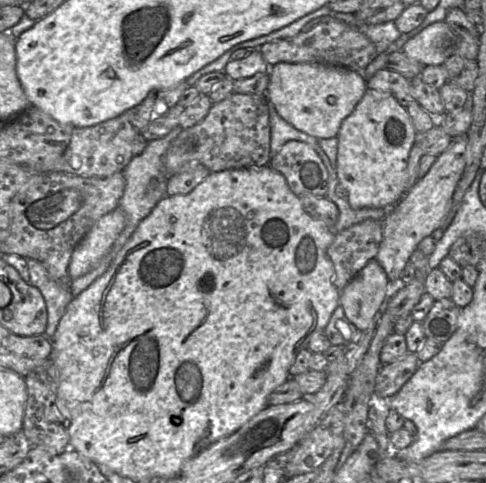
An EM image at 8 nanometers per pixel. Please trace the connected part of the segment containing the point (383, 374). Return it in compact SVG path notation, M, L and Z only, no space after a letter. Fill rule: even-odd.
M407 353L392 363L382 365L375 383L375 395L394 396L413 376L419 366L416 353Z

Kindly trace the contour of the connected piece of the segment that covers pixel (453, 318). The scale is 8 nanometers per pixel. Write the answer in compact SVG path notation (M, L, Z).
M452 299L435 301L423 321L423 331L428 339L445 343L458 327L459 308Z

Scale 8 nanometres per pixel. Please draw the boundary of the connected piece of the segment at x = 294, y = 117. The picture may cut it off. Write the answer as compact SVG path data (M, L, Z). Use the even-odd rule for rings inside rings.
M278 63L269 70L266 97L279 116L316 139L337 137L340 126L362 99L367 86L362 75L342 66L322 63Z

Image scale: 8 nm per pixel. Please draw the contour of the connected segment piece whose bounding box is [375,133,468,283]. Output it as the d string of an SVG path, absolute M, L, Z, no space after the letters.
M467 133L454 137L450 146L436 158L428 173L417 180L382 220L383 239L375 259L384 269L390 283L400 279L419 243L442 226L465 168L467 143Z

